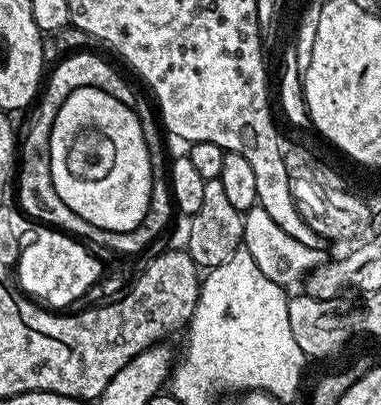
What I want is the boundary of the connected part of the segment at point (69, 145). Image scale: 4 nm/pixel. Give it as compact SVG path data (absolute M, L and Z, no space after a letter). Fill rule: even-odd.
M82 87L62 103L58 110L58 119L54 119L54 127L50 131L50 171L54 175L54 191L58 191L58 199L74 211L74 215L82 215L86 223L94 223L96 229L105 229L111 233L121 233L122 231L134 231L142 223L142 219L148 210L150 195L152 194L152 168L150 167L150 155L146 147L146 139L142 135L142 123L138 115L126 103L114 99L114 95L106 95L106 91L98 91L94 87Z

